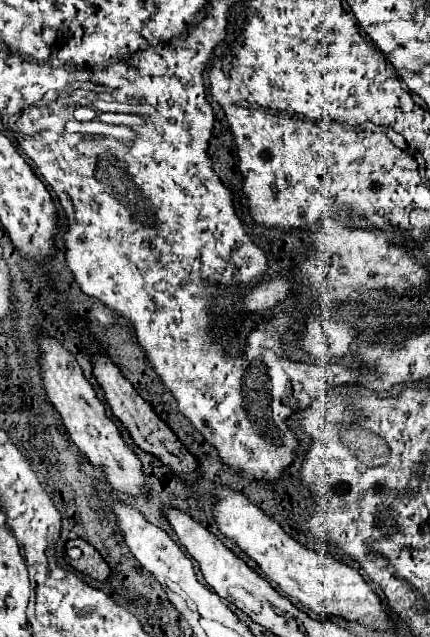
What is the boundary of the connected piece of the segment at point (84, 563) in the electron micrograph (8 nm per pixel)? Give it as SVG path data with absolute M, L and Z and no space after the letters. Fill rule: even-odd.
M74 538L74 540L68 540L66 546L78 546L82 550L82 556L78 560L72 560L72 568L80 570L82 574L94 578L94 580L106 580L108 574L110 574L110 568L108 564L102 560L102 556L94 550L94 546L90 546L86 540L82 538Z

